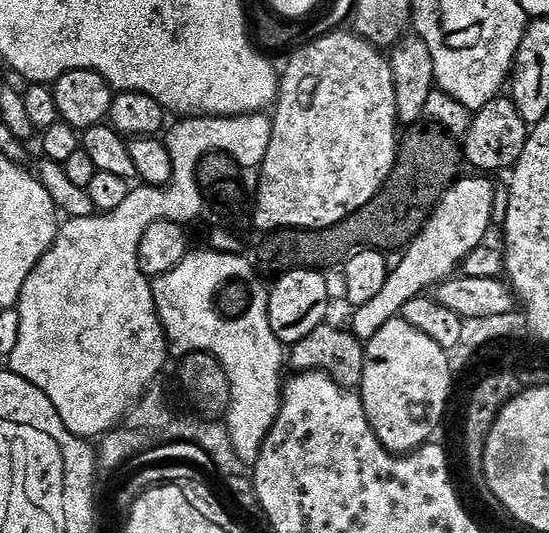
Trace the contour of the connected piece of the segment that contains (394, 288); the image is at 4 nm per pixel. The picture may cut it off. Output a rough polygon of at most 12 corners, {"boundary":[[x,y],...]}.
{"boundary":[[459,177],[384,288],[353,311],[369,342],[487,241],[489,177]]}

